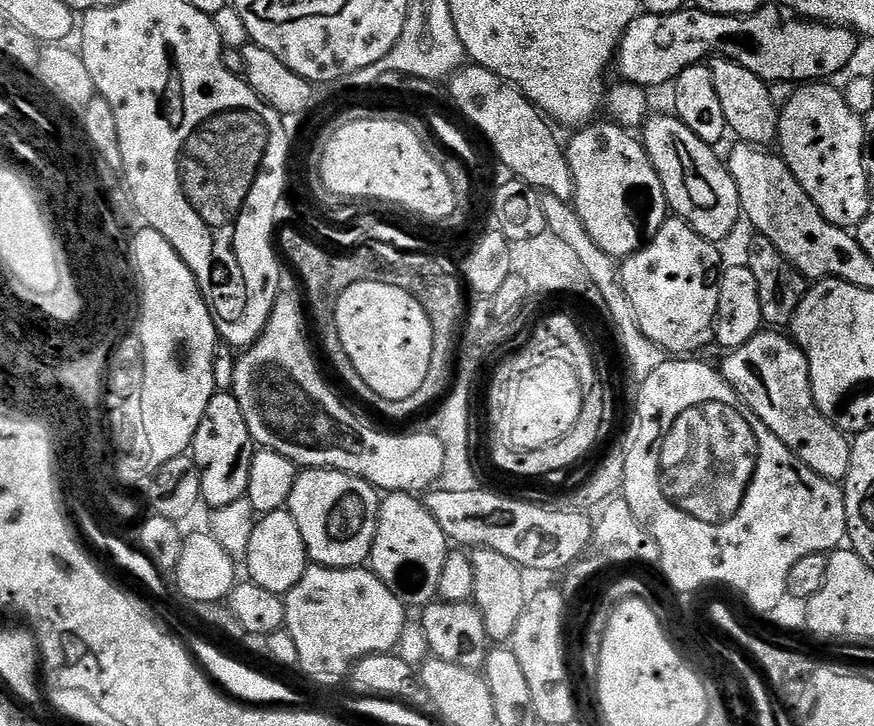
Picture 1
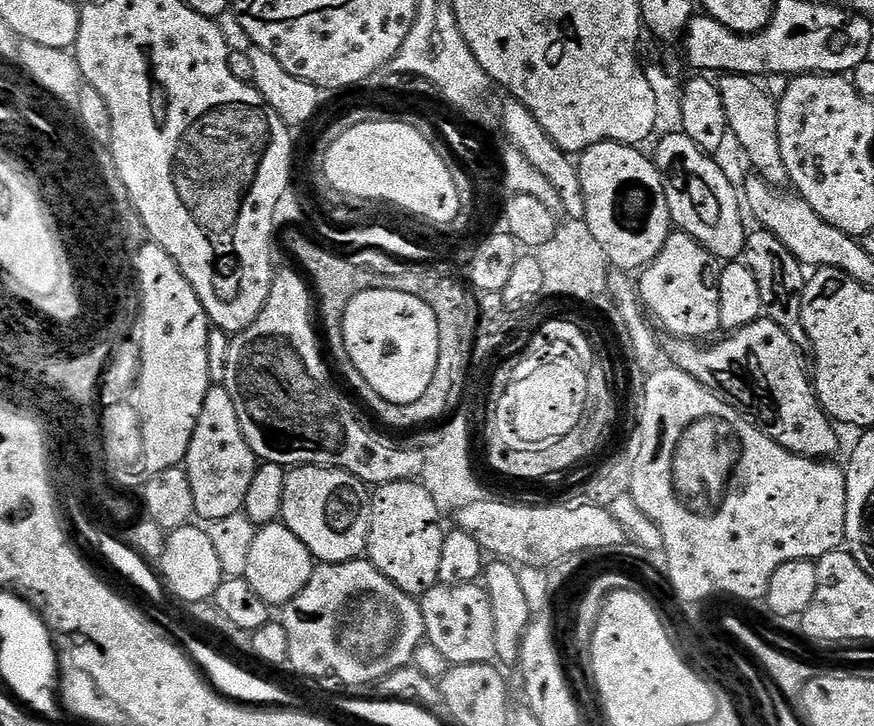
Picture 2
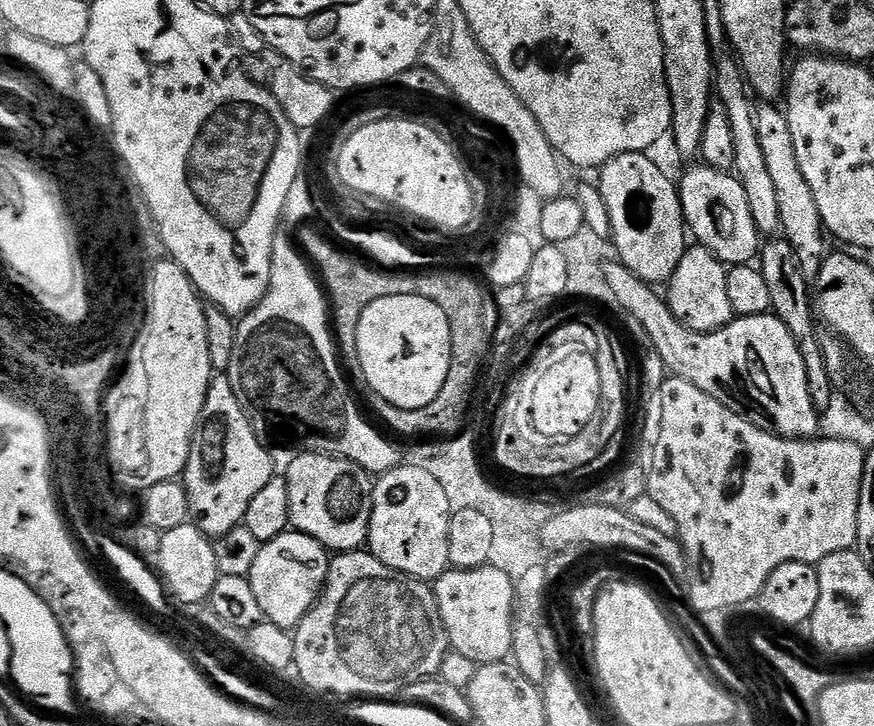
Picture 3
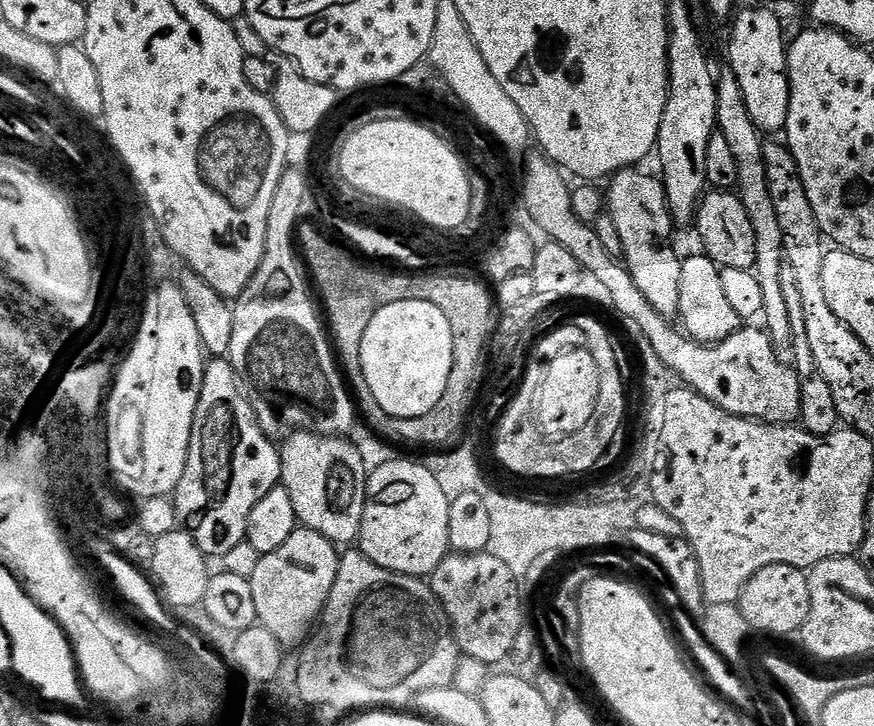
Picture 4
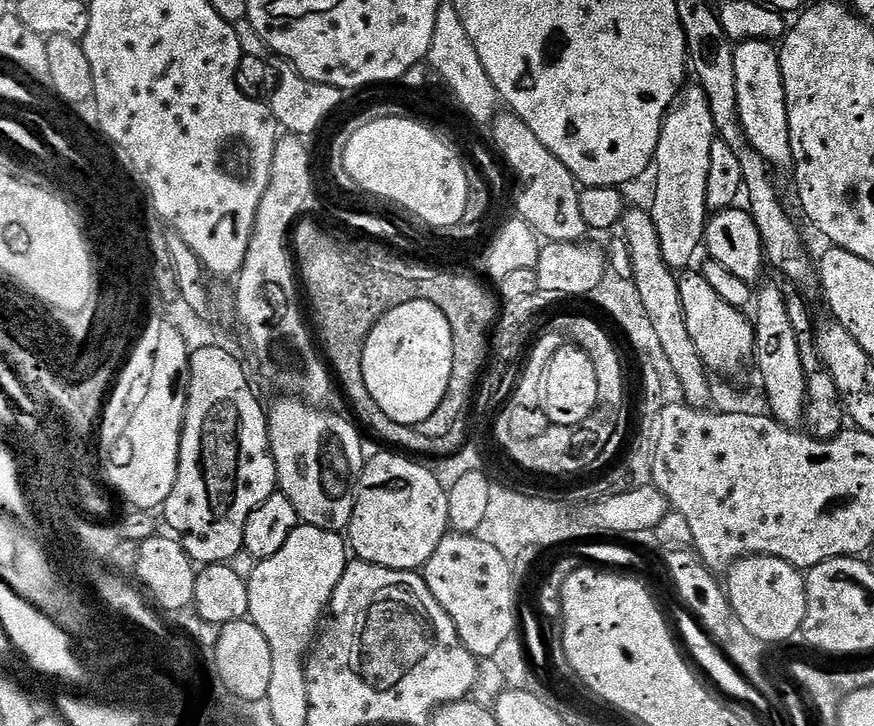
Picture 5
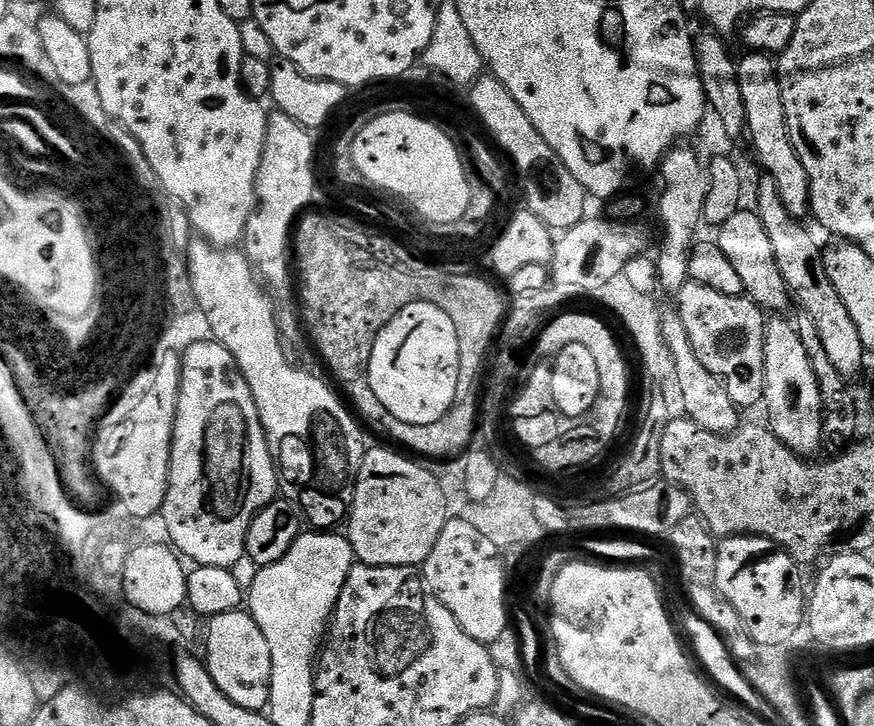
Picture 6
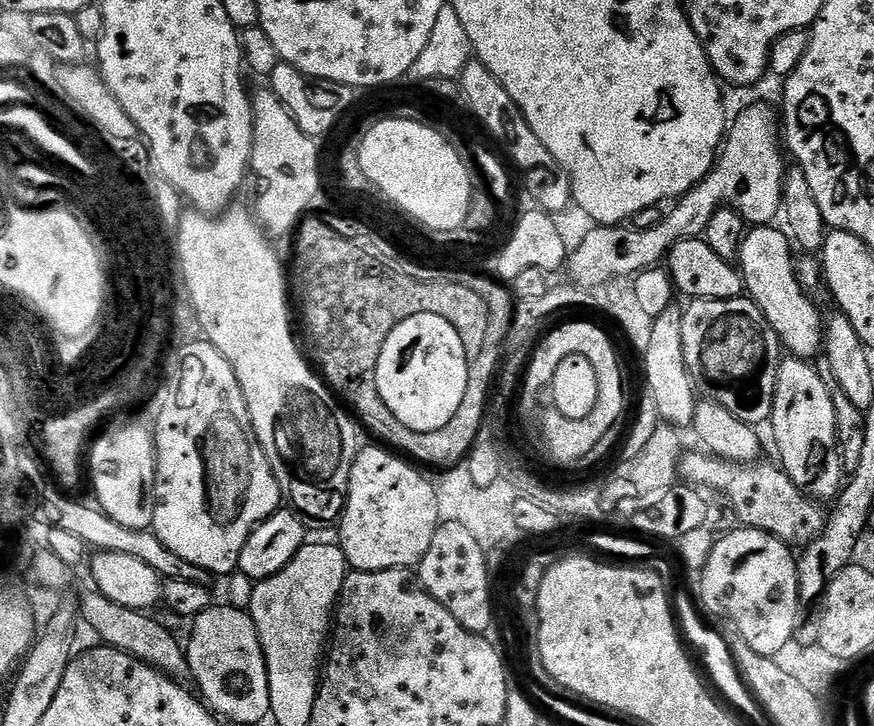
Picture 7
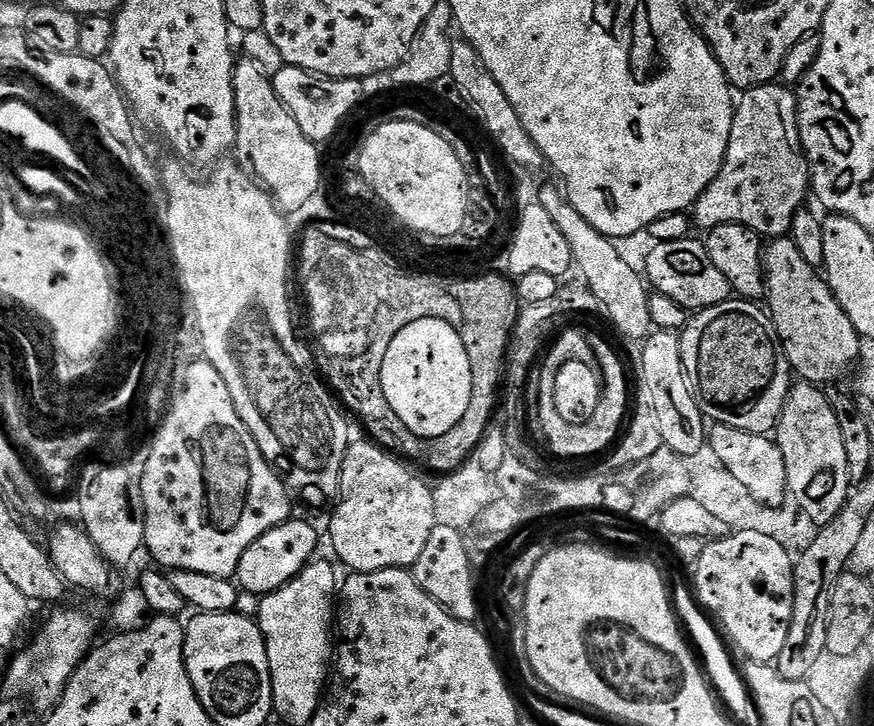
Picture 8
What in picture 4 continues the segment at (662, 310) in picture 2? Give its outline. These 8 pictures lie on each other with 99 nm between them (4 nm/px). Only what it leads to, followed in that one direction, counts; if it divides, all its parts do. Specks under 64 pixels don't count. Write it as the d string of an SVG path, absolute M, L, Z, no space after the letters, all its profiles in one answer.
M707 254L684 256L682 260L682 278L678 282L679 323L683 331L700 344L718 344L742 326L739 314L726 299L720 265L714 263Z

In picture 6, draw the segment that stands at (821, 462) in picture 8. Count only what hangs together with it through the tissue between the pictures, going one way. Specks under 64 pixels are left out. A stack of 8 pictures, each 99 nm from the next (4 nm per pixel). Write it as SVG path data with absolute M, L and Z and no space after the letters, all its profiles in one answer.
M772 318L766 324L766 386L764 387L764 403L762 412L768 415L767 427L795 456L812 458L824 444L824 407L822 394L818 386L818 378L814 374L814 366L810 366L810 358L806 354L806 346L802 346L802 338L798 334L795 323L784 318Z

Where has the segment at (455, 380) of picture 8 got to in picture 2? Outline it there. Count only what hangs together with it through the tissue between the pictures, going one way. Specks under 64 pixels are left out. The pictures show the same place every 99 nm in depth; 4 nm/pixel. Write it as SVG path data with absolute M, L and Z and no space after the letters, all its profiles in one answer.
M381 288L357 292L344 311L344 345L350 362L369 383L373 397L413 404L430 390L434 370L438 370L438 318L414 294Z

